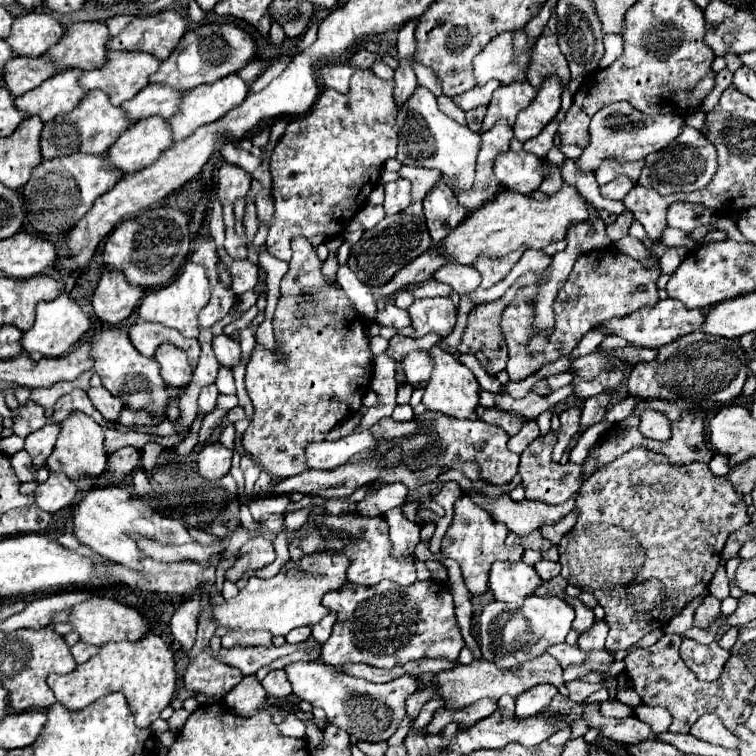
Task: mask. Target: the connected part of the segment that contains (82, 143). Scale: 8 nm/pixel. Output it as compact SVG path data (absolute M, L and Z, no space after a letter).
M90 90L72 112L58 116L58 120L44 122L44 128L40 134L40 150L46 160L58 158L58 156L70 156L74 152L104 154L128 126L130 126L130 120L126 118L126 112L120 106L110 104L106 92Z

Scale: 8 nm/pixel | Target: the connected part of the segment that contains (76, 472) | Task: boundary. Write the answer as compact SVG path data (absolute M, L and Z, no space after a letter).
M74 412L72 416L68 416L66 420L60 422L60 434L58 434L58 442L54 446L54 452L46 458L46 468L50 472L64 472L70 480L78 482L82 476L82 472L90 474L90 476L100 476L106 468L106 452L104 452L104 430L98 422L94 422L90 416L82 414L82 412Z

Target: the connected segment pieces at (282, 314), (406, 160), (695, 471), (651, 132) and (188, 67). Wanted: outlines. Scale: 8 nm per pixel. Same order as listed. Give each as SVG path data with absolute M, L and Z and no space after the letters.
M304 236L292 238L294 256L290 268L280 284L280 300L274 318L274 334L286 352L286 362L274 360L274 352L254 348L246 366L246 390L254 404L254 418L244 432L242 446L266 472L276 474L274 480L294 476L306 470L304 448L308 442L320 442L342 420L350 418L362 408L362 398L372 378L372 352L366 336L366 320L354 310L354 304L340 286L328 286L320 268L322 262L316 256L314 246Z
M418 86L414 96L398 110L398 130L400 130L400 144L398 144L398 162L408 166L422 166L434 168L442 174L442 178L458 188L468 190L474 180L474 162L480 150L480 136L472 132L468 126L462 126L442 114L436 106L436 96Z
M634 448L630 452L626 452L624 456L620 456L618 460L614 460L612 464L608 464L606 468L598 470L596 474L590 476L590 480L584 482L584 486L580 488L578 496L576 496L576 512L578 512L578 522L570 534L566 534L562 538L562 544L558 546L560 552L564 552L568 556L568 564L570 564L570 574L572 574L572 584L580 586L580 588L592 588L592 592L596 594L598 604L604 606L606 610L606 622L610 626L608 632L608 640L606 640L606 648L612 652L618 650L628 650L630 646L634 646L640 638L644 638L646 634L650 634L656 628L664 628L676 614L680 614L692 600L710 594L708 592L708 584L716 572L716 568L720 566L722 558L720 552L724 548L726 536L730 536L730 532L738 530L740 526L748 524L748 506L742 500L740 494L734 492L734 488L730 486L730 482L726 478L714 476L708 468L708 464L688 464L688 466L670 466L670 462L666 460L666 456L658 456L652 452L646 452L646 448Z
M614 102L598 110L590 122L590 144L584 154L576 160L580 170L594 172L604 158L618 158L618 160L638 160L646 158L652 152L662 150L670 142L674 142L684 126L682 114L654 114L646 116L632 108L626 102Z
M202 24L182 36L170 58L164 60L158 72L150 76L148 84L166 84L174 90L186 92L200 84L210 84L228 74L234 74L254 58L254 52L256 44L244 30L232 24Z

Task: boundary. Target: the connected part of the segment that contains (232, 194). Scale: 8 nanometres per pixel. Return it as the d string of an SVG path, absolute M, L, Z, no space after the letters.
M224 162L218 172L218 196L220 200L234 202L238 196L246 196L252 182L252 174L246 170Z

